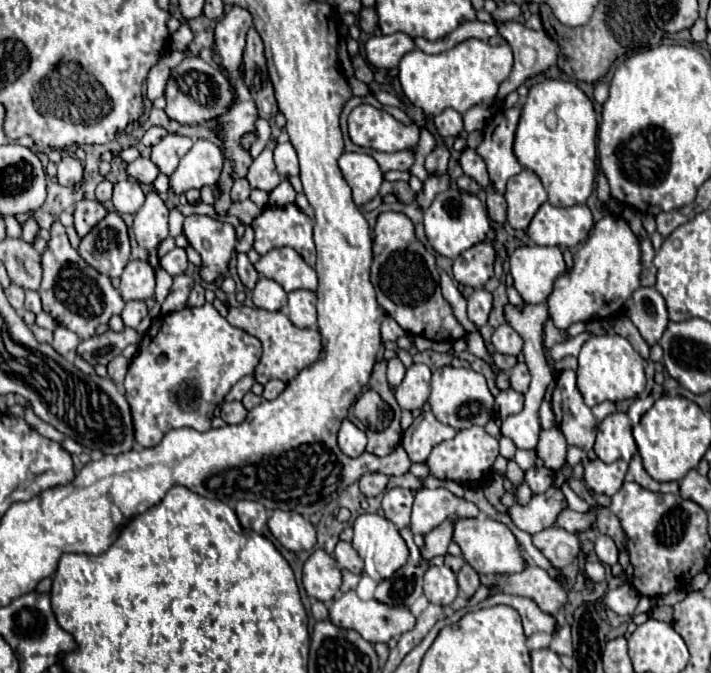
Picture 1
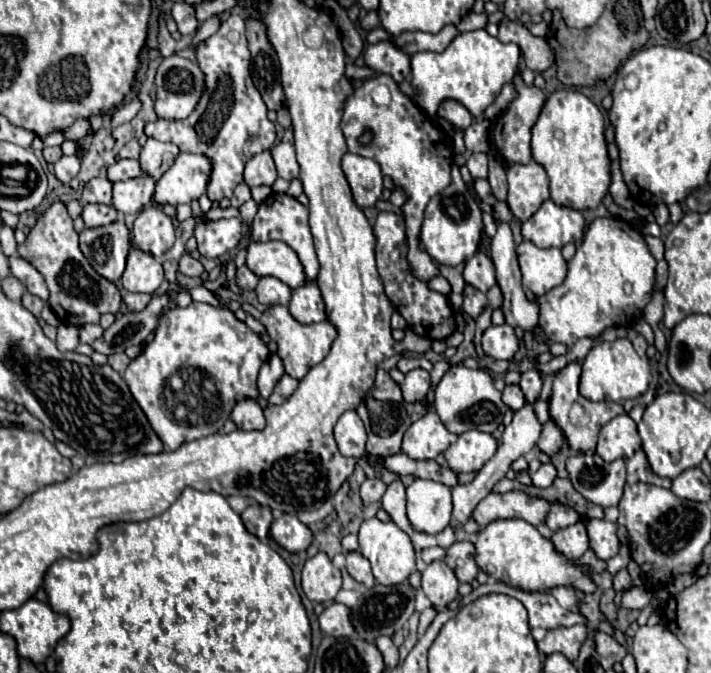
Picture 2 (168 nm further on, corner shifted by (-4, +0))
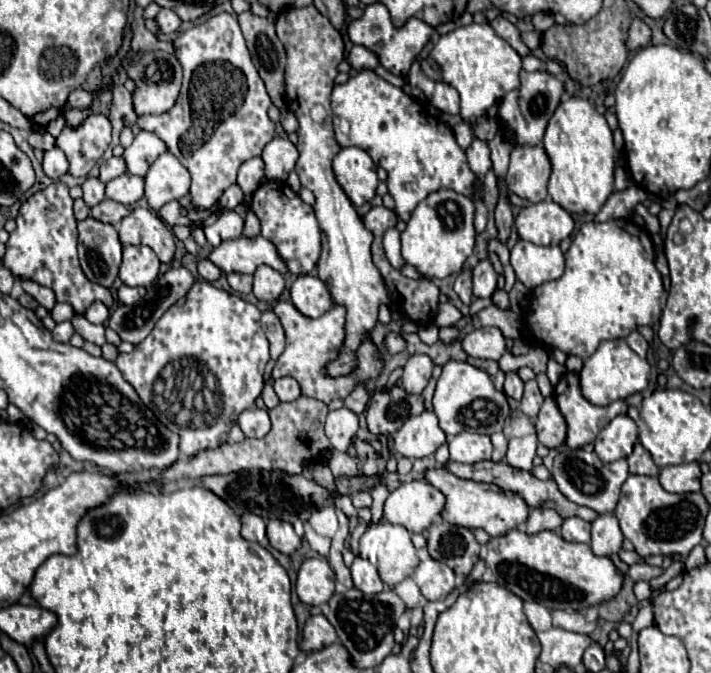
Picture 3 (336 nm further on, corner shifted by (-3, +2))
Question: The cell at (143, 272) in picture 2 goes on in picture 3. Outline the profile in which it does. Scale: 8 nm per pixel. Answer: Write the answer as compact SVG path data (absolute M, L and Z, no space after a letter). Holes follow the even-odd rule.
M125 246L119 278L127 286L149 286L159 276L159 258L149 246Z

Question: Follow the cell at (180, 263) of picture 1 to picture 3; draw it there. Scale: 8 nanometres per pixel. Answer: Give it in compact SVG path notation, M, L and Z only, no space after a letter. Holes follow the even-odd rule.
M201 258L201 260L197 262L197 266L199 266L199 276L201 276L203 280L207 280L207 282L215 282L215 280L221 276L221 270L219 270L213 262L209 262L207 258Z

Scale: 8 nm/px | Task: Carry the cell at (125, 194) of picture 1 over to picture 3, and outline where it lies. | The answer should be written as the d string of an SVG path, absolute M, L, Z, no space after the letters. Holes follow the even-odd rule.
M121 174L105 184L105 196L109 200L121 202L125 206L131 206L137 200L141 200L143 192L145 192L143 178L133 176L133 174Z

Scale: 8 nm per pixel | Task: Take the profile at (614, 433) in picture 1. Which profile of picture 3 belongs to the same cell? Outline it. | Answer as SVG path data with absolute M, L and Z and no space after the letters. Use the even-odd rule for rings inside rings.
M615 416L597 436L595 452L603 462L627 458L637 442L637 424L629 416Z

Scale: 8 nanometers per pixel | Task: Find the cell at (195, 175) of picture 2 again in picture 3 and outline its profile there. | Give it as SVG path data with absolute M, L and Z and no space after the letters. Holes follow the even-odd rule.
M165 152L149 166L145 174L145 200L153 210L159 210L163 204L187 196L189 184L189 170L181 166L171 152Z

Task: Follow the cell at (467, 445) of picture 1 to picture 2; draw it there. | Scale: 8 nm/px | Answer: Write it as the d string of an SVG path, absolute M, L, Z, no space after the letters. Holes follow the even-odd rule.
M464 432L448 446L444 458L454 472L478 472L496 454L496 440L486 432Z

